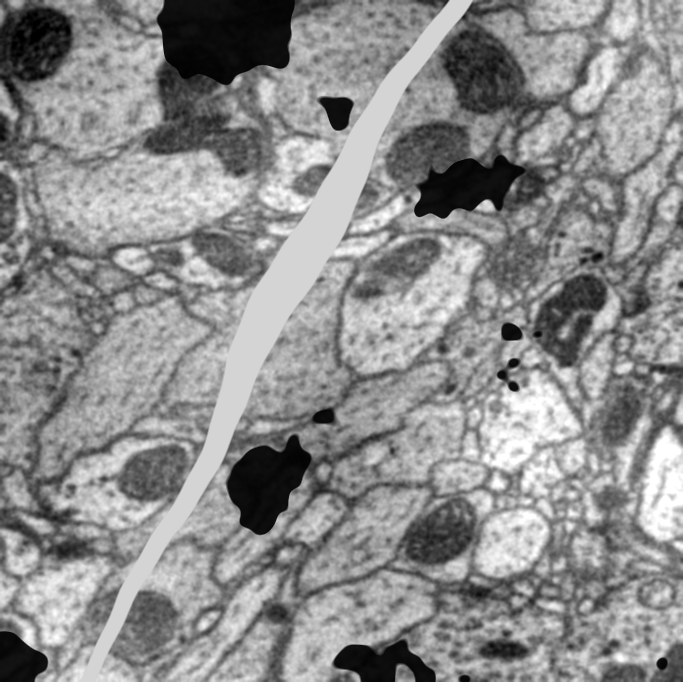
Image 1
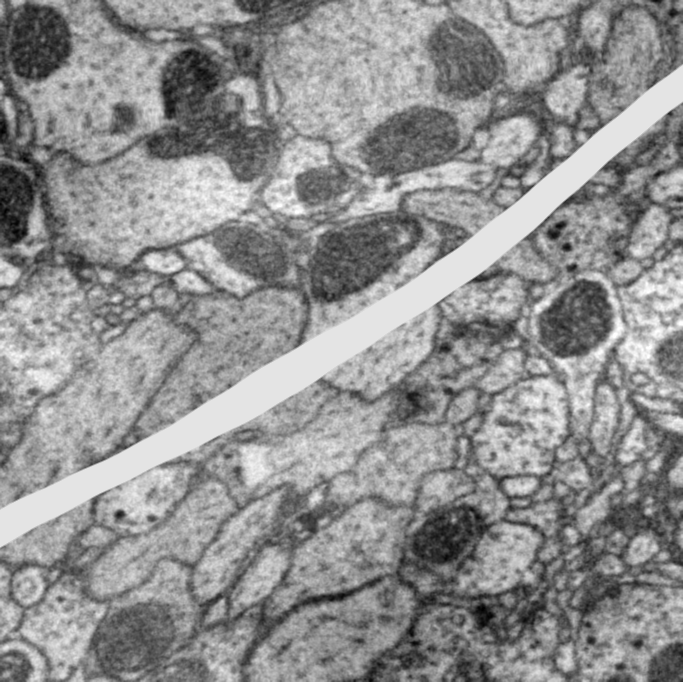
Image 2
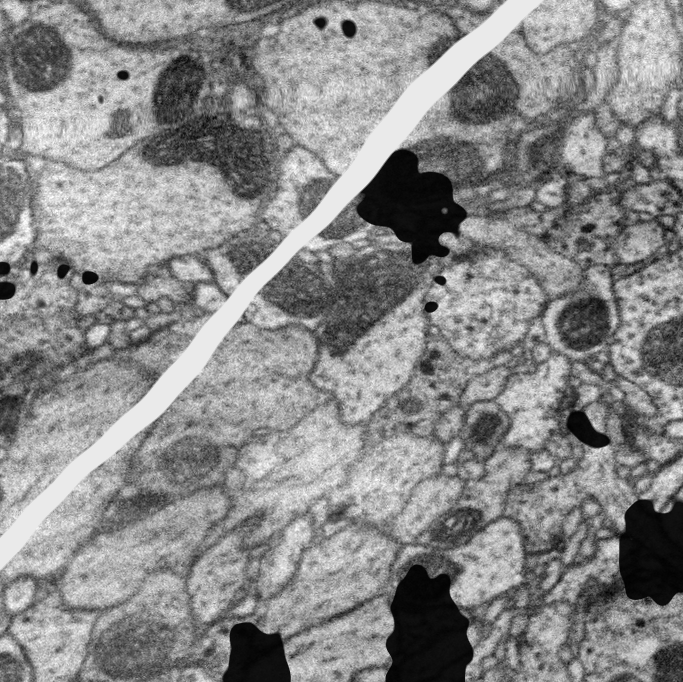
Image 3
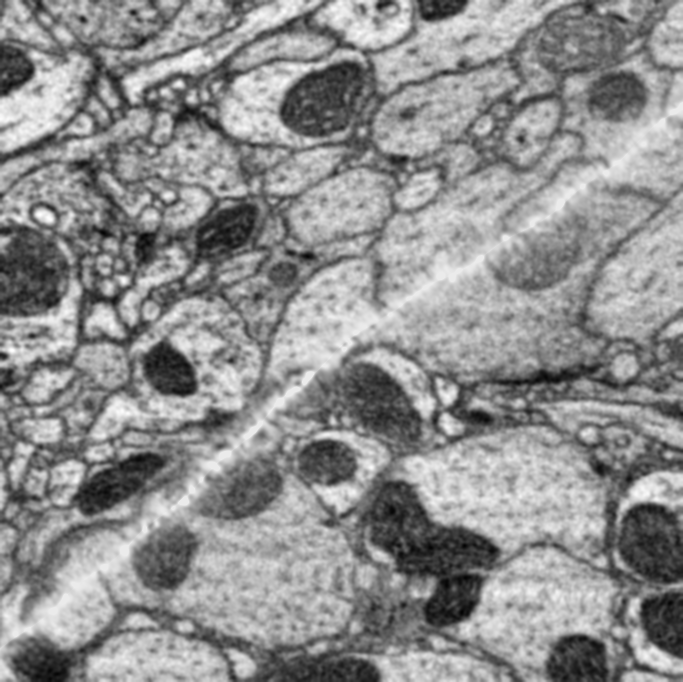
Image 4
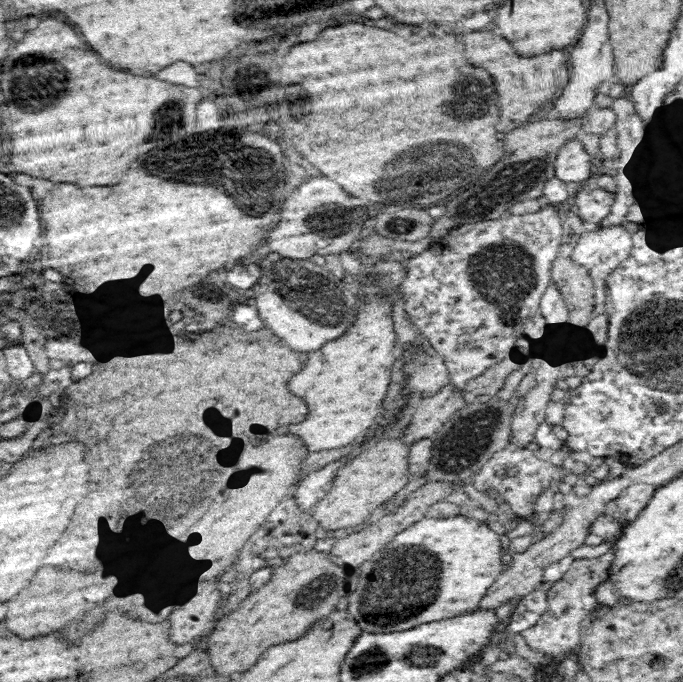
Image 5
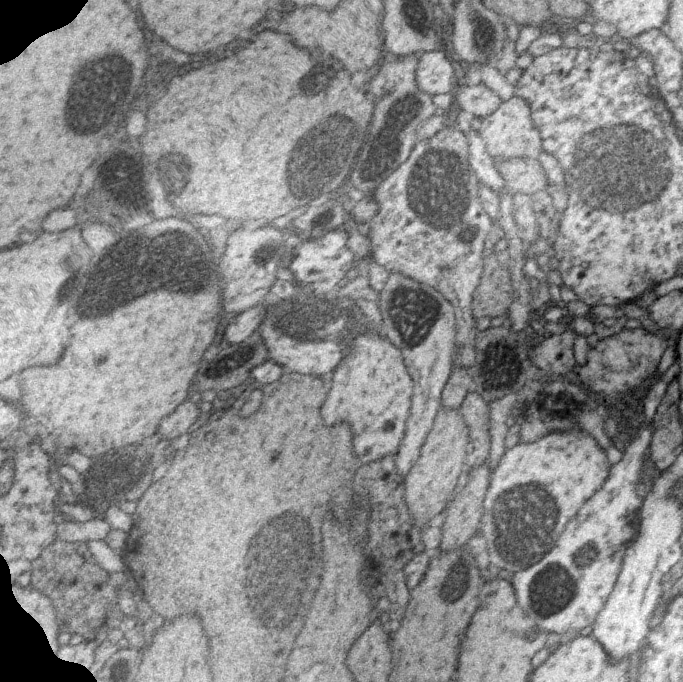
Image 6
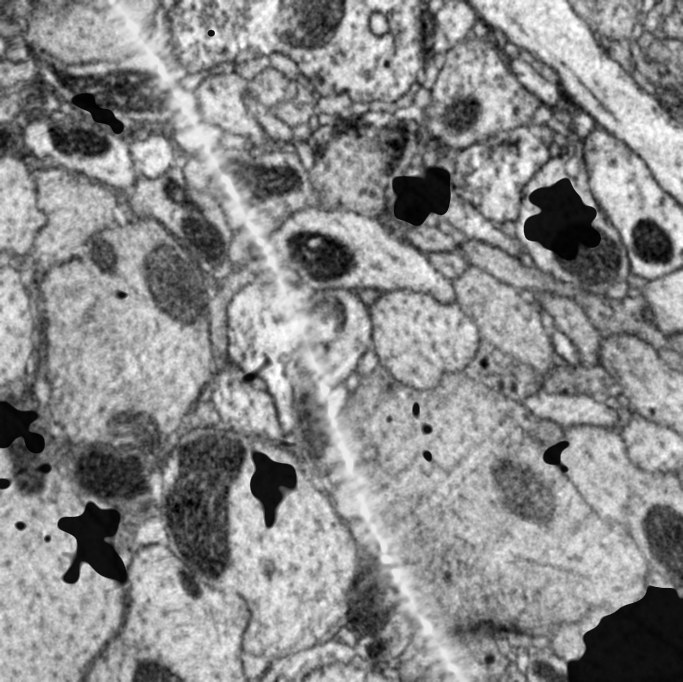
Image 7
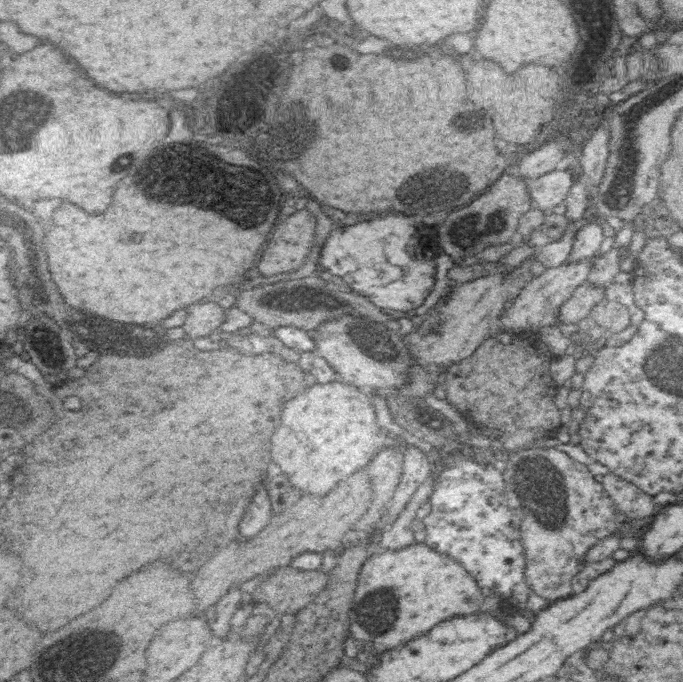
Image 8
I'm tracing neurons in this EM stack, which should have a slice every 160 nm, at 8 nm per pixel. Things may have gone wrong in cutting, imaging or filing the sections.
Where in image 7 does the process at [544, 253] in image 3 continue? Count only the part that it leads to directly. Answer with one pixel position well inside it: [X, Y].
[268, 85]

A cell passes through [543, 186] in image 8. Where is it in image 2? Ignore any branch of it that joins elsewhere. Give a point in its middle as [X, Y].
[568, 93]

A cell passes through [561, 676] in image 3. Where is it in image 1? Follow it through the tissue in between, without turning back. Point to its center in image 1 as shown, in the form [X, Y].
[475, 644]

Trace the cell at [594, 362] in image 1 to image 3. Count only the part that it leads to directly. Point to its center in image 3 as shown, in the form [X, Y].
[540, 509]

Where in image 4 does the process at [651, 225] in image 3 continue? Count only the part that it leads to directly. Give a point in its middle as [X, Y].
[43, 382]

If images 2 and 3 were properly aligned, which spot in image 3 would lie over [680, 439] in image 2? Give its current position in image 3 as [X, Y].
[675, 425]

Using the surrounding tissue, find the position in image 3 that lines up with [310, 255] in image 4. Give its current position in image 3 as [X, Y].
[395, 431]

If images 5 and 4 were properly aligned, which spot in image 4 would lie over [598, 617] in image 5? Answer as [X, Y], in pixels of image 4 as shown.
[148, 19]

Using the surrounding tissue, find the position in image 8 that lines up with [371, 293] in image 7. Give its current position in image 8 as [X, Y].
[378, 380]

